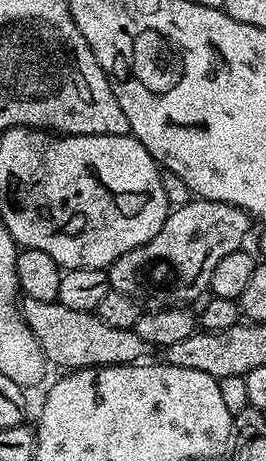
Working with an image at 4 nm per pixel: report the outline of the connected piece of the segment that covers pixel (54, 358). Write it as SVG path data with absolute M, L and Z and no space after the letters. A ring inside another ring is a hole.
M28 300L20 302L22 319L32 328L34 339L40 340L43 359L54 366L66 366L67 371L87 370L89 366L129 366L143 361L148 347L135 330L112 328L94 312L76 312L64 304Z

